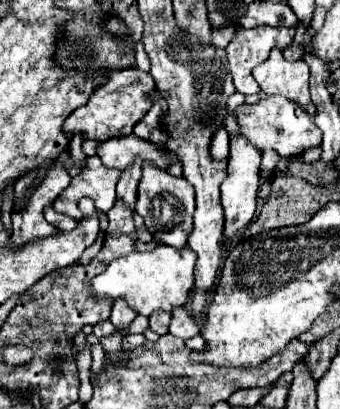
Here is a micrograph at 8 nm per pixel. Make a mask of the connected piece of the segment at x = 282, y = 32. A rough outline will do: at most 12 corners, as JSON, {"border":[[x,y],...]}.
{"border":[[296,27],[238,29],[226,47],[236,91],[260,91],[252,69],[278,47],[286,49]]}

